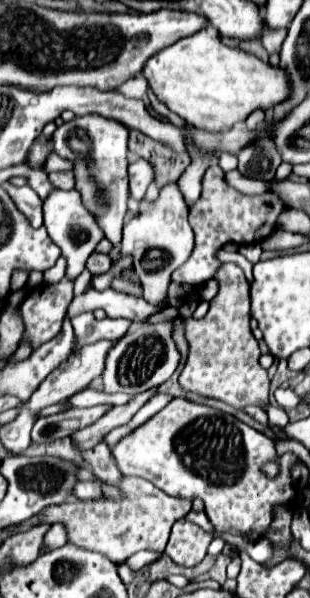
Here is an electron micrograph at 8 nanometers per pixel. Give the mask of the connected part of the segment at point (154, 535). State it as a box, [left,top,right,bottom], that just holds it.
[50,476,192,564]

